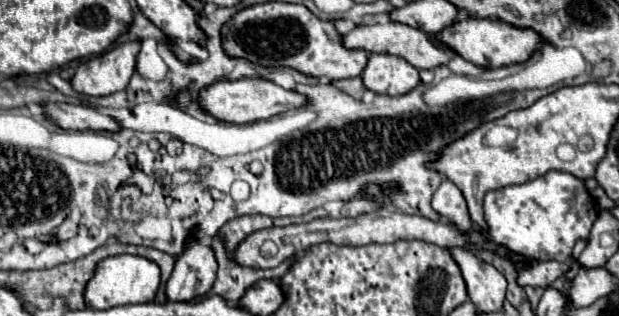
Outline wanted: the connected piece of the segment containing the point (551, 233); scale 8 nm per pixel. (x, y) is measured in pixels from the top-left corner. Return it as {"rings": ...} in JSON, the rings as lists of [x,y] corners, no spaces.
{"rings":[[[548,171],[524,185],[492,189],[484,197],[484,217],[498,245],[536,261],[566,261],[578,239],[588,239],[598,207],[582,181],[564,171]]]}

